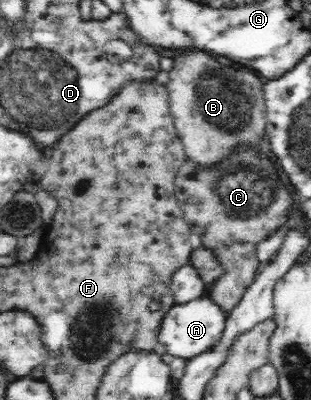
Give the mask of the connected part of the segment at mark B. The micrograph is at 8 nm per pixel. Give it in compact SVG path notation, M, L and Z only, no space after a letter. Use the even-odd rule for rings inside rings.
M183 49L172 58L172 71L165 85L169 97L169 111L173 116L175 130L186 151L186 157L199 166L217 167L227 156L242 146L248 138L252 146L264 136L264 97L250 98L242 92L244 86L250 86L248 76L252 72L224 67L212 54Z

